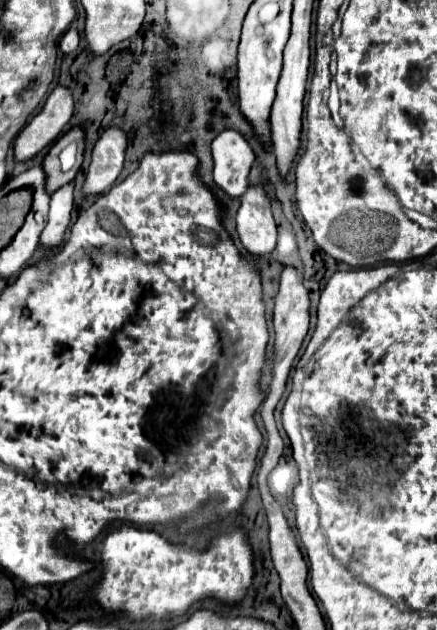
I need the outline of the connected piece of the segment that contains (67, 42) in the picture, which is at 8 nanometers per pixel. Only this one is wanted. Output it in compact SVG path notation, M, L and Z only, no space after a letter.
M69 27L69 29L63 33L59 47L61 47L65 53L75 53L77 47L79 47L79 41L81 41L81 33L79 33L75 27Z

